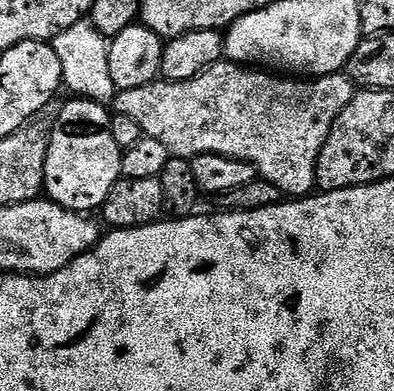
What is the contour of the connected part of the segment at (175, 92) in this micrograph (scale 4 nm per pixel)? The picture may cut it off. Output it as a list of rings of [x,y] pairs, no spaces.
[[[221,60],[215,62],[206,72],[202,72],[198,76],[194,76],[185,82],[166,82],[157,80],[150,84],[146,84],[142,88],[130,88],[129,90],[119,91],[114,99],[114,110],[115,113],[121,114],[122,116],[130,116],[133,118],[142,128],[144,137],[153,138],[154,140],[159,140],[162,144],[166,144],[166,148],[171,157],[191,160],[199,156],[199,154],[217,154],[218,156],[226,156],[234,160],[242,160],[243,162],[250,163],[263,181],[277,186],[281,195],[291,196],[293,199],[303,198],[311,195],[313,191],[317,189],[316,165],[318,164],[318,156],[322,152],[322,144],[326,144],[326,136],[330,136],[330,128],[334,124],[334,120],[338,120],[338,116],[346,108],[346,104],[350,104],[350,100],[358,93],[358,90],[348,78],[347,73],[344,72],[308,76],[303,80],[297,80],[292,76],[271,78],[268,74],[271,73],[265,72],[260,68],[253,68],[248,64]]]

